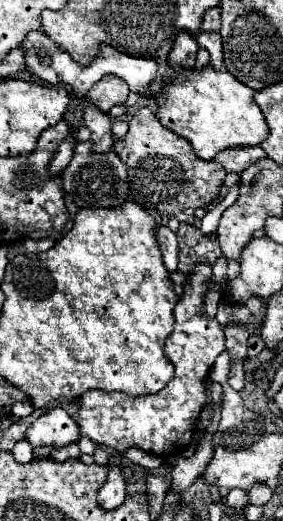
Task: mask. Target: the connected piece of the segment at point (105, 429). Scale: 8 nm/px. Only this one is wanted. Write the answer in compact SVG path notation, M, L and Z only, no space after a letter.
M198 265L196 273L190 275L188 285L184 285L184 295L174 307L174 331L166 339L166 357L172 361L176 375L174 379L154 395L126 397L124 393L88 391L80 397L80 433L98 445L106 445L118 453L130 447L138 447L152 455L182 453L196 429L198 415L206 401L204 379L210 373L214 359L224 351L224 331L216 319L208 319L204 313L204 289L210 279L210 267Z

